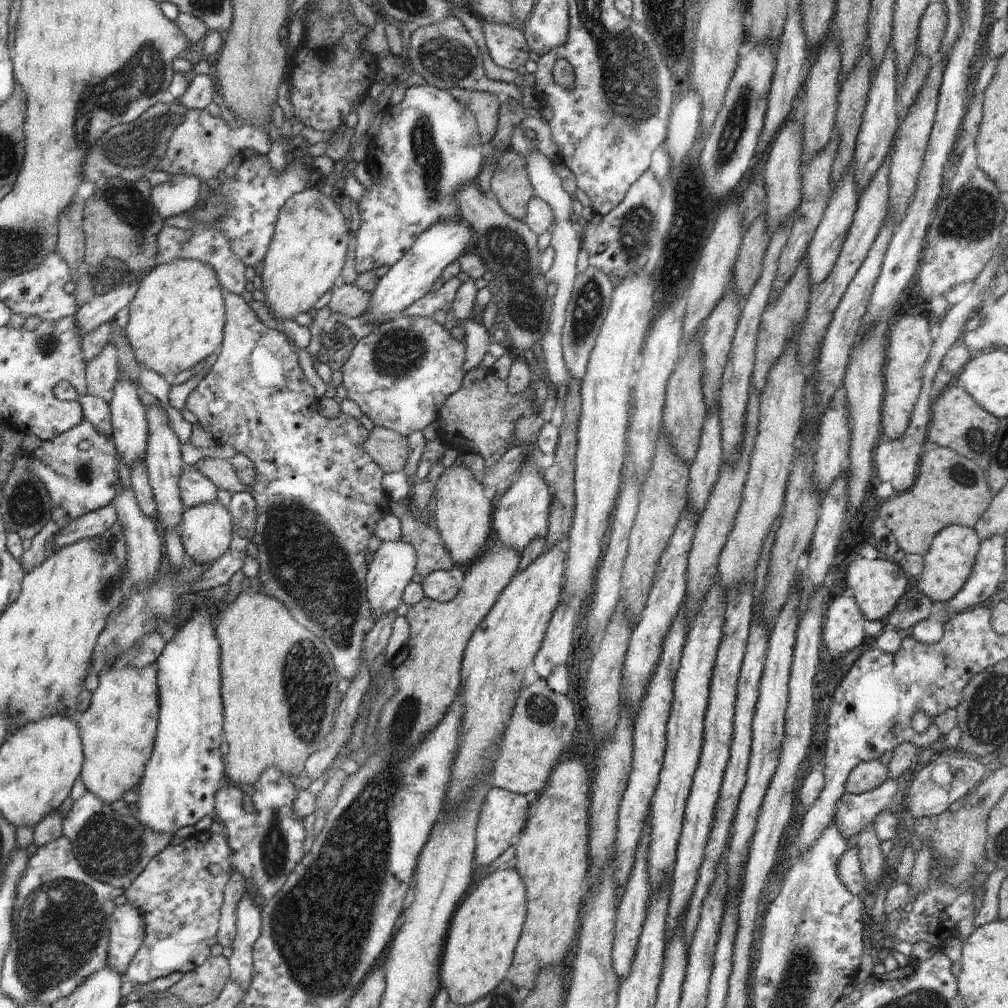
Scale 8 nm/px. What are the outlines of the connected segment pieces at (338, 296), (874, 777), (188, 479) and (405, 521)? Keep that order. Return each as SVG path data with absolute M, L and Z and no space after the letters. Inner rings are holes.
M349 283L334 290L327 306L331 312L340 312L345 318L356 318L366 314L370 299L369 292Z
M878 759L866 761L855 766L845 784L846 793L865 793L880 786L886 779L887 765Z
M184 465L179 478L180 496L184 506L195 507L217 500L218 487L204 476L200 470Z
M390 500L391 512L390 514L397 516L401 522L401 539L406 543L410 544L415 550L417 558L415 572L420 576L425 577L434 571L448 571L450 572L454 567L450 553L445 547L443 540L440 538L436 528L428 528L426 523L420 522L420 520L414 518L410 512L410 508L407 502L392 502Z

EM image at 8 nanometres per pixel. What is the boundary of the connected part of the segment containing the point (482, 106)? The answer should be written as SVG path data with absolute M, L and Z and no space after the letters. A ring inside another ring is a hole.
M453 88L449 94L474 115L481 143L488 147L499 126L502 101L489 92L461 88Z

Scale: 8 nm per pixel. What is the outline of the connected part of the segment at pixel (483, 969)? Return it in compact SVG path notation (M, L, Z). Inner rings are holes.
M503 869L485 876L455 910L446 934L439 977L441 987L448 990L456 1006L479 1001L509 978L513 954L523 931L526 903L521 876L516 869Z

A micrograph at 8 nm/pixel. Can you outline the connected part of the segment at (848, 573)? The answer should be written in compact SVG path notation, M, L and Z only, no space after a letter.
M864 557L852 561L843 573L847 594L854 597L867 620L882 620L896 606L900 597L908 588L908 576L894 563L877 558L868 560Z

